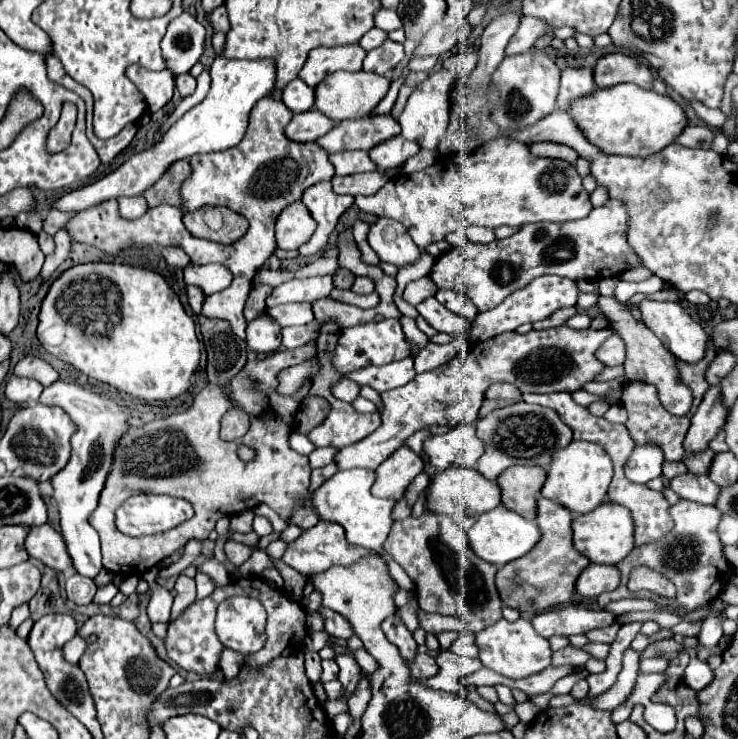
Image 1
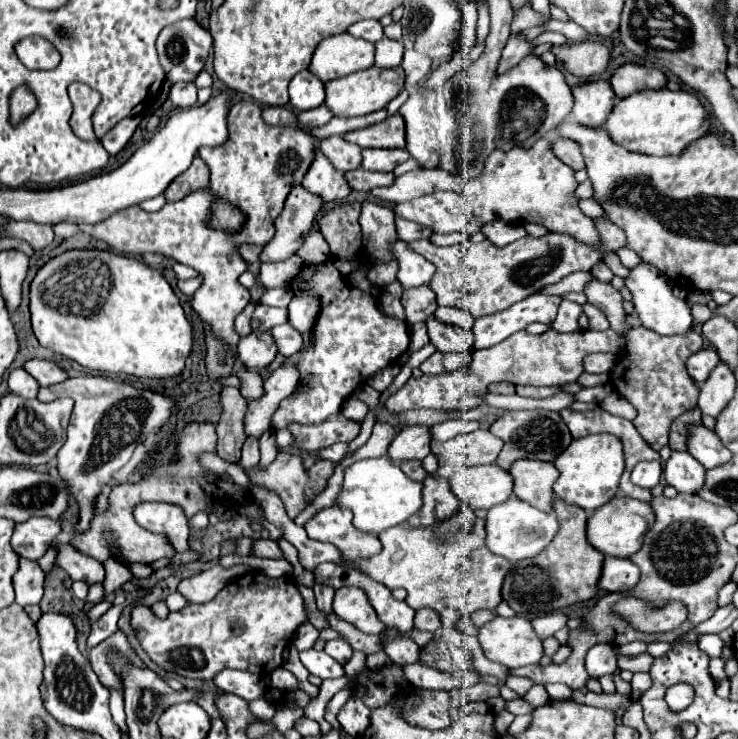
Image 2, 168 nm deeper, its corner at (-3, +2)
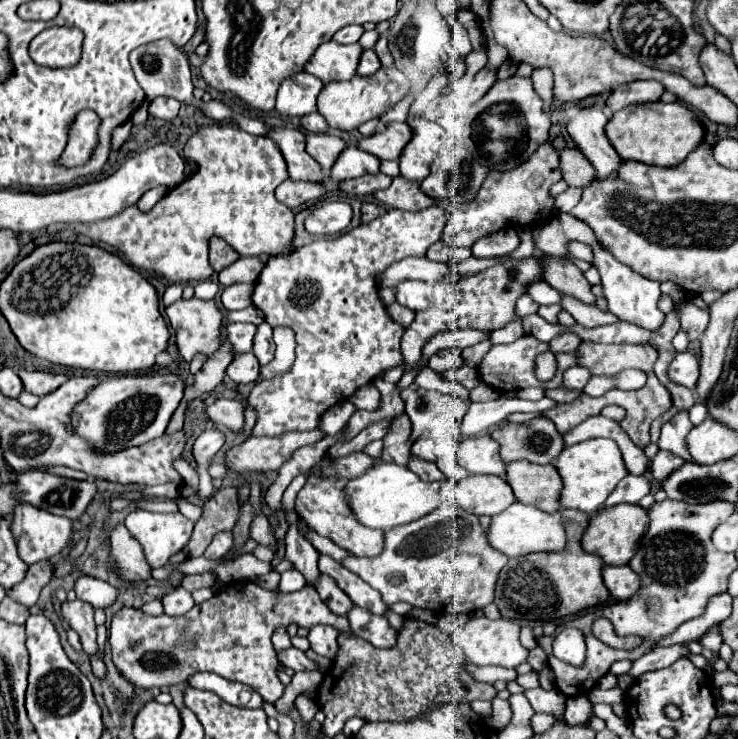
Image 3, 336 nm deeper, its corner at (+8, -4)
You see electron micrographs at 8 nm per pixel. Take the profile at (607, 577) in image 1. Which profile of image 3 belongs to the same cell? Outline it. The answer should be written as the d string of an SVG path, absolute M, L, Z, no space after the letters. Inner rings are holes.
M605 566L603 582L605 582L611 598L615 598L615 600L631 598L641 586L641 578L637 578L629 566Z

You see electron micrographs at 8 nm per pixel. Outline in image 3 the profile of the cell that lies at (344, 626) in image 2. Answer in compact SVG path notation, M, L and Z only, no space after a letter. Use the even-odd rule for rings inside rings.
M233 582L223 586L203 604L195 604L183 616L147 616L137 608L121 608L109 628L109 644L113 650L113 662L121 670L121 674L141 688L161 688L187 682L195 672L213 672L227 680L235 680L257 690L263 700L274 703L283 696L283 684L277 678L277 654L271 644L271 636L277 628L287 628L297 624L299 628L313 628L317 624L329 624L339 634L351 634L349 620L341 616L333 616L325 604L321 604L319 594L313 588L301 588L297 592L271 592L261 588L257 582Z

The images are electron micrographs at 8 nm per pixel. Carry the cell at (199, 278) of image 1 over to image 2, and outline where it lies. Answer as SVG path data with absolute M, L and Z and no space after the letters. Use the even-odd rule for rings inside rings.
M202 276L192 278L192 280L178 280L178 288L180 288L180 292L186 294L186 296L192 296L192 294L198 290L200 284L202 284Z

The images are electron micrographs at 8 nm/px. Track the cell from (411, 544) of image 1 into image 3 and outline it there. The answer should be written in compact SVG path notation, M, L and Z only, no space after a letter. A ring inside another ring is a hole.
M411 456L409 468L411 468L413 472L417 472L421 480L429 480L429 482L441 482L441 480L445 478L445 474L443 474L443 472L441 472L441 470L439 470L435 464L431 464L431 462L423 462L423 460L415 458L415 456Z

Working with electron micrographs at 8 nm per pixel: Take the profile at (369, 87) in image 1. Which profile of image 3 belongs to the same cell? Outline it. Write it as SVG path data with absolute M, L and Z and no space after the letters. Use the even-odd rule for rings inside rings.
M379 70L375 76L353 76L345 82L329 82L323 86L317 98L317 112L327 120L331 128L339 130L355 130L363 122L371 118L379 118L391 106L395 106L411 88L411 82L405 74L397 70Z

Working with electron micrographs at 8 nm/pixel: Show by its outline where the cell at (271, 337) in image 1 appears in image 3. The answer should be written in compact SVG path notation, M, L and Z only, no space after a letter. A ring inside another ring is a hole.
M245 352L233 358L233 362L227 368L227 374L235 384L251 384L259 378L259 370L261 364L257 356L253 352Z

